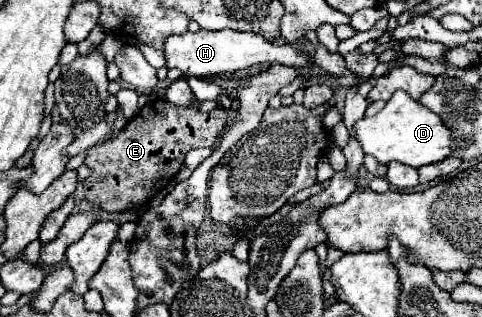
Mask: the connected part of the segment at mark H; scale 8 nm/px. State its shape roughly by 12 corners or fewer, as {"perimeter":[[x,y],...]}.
{"perimeter":[[198,30],[166,40],[186,76],[254,64],[304,68],[308,54],[252,32]]}

